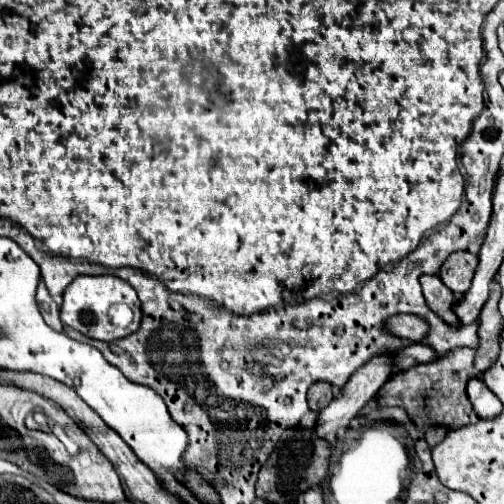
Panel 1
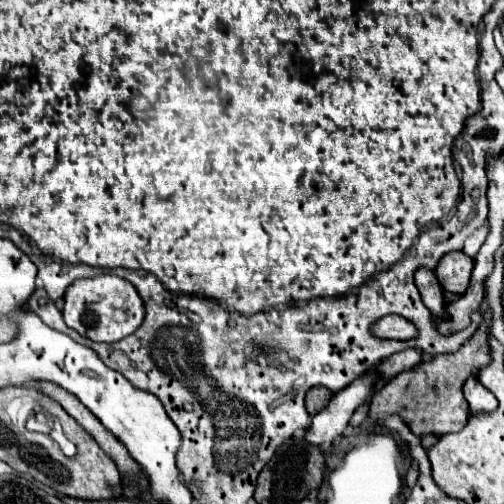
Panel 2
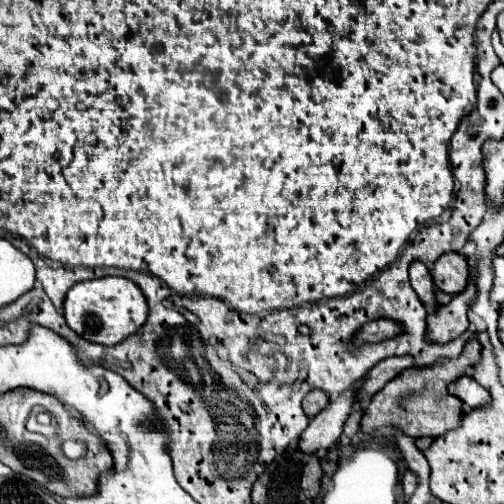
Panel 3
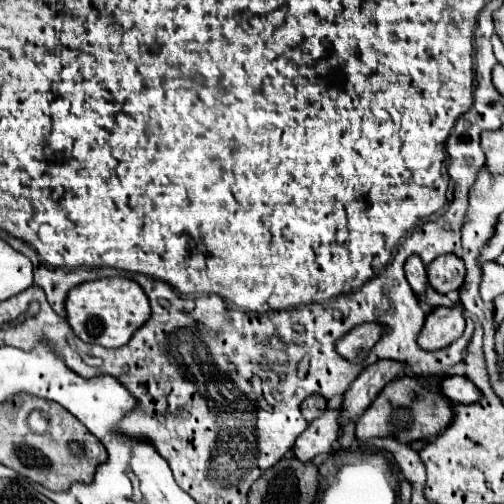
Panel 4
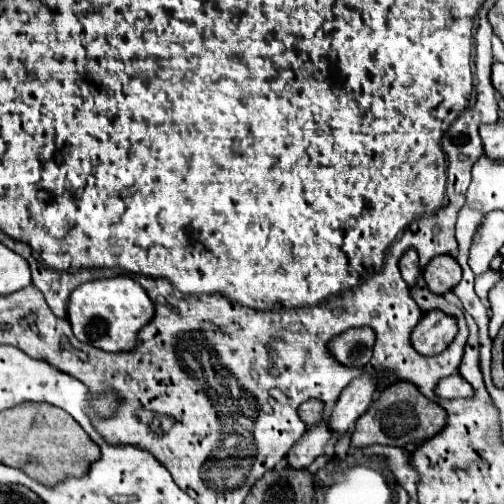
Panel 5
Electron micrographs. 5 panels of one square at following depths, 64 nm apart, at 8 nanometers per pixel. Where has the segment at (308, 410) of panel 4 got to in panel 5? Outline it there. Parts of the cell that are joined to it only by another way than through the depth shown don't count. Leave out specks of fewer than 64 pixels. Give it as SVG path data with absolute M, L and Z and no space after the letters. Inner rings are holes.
M308 400L298 408L298 416L306 426L312 426L322 420L322 410L324 404L320 404L320 400Z

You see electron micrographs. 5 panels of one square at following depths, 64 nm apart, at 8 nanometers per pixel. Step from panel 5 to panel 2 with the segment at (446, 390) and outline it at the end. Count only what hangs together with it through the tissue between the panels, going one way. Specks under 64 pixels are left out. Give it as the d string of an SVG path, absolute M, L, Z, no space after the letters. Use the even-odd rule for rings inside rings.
M468 378L464 382L462 392L464 392L464 398L470 406L470 412L492 412L492 410L496 410L498 400L476 378Z

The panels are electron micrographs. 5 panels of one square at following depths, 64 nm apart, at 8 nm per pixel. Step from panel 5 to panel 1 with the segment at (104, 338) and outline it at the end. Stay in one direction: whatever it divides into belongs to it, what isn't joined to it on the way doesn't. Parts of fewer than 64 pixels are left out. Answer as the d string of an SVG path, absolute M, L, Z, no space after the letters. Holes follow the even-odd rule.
M78 276L64 290L64 302L62 302L62 308L60 308L60 318L62 318L64 324L68 324L70 328L82 332L88 338L112 342L112 340L124 338L124 336L128 336L128 334L138 330L140 318L142 318L142 310L140 310L140 300L136 296L136 290L128 282L120 280L118 276ZM118 302L124 302L124 304L128 304L132 308L132 312L136 314L136 326L120 328L120 326L112 326L110 324L108 308L112 304L118 304Z

